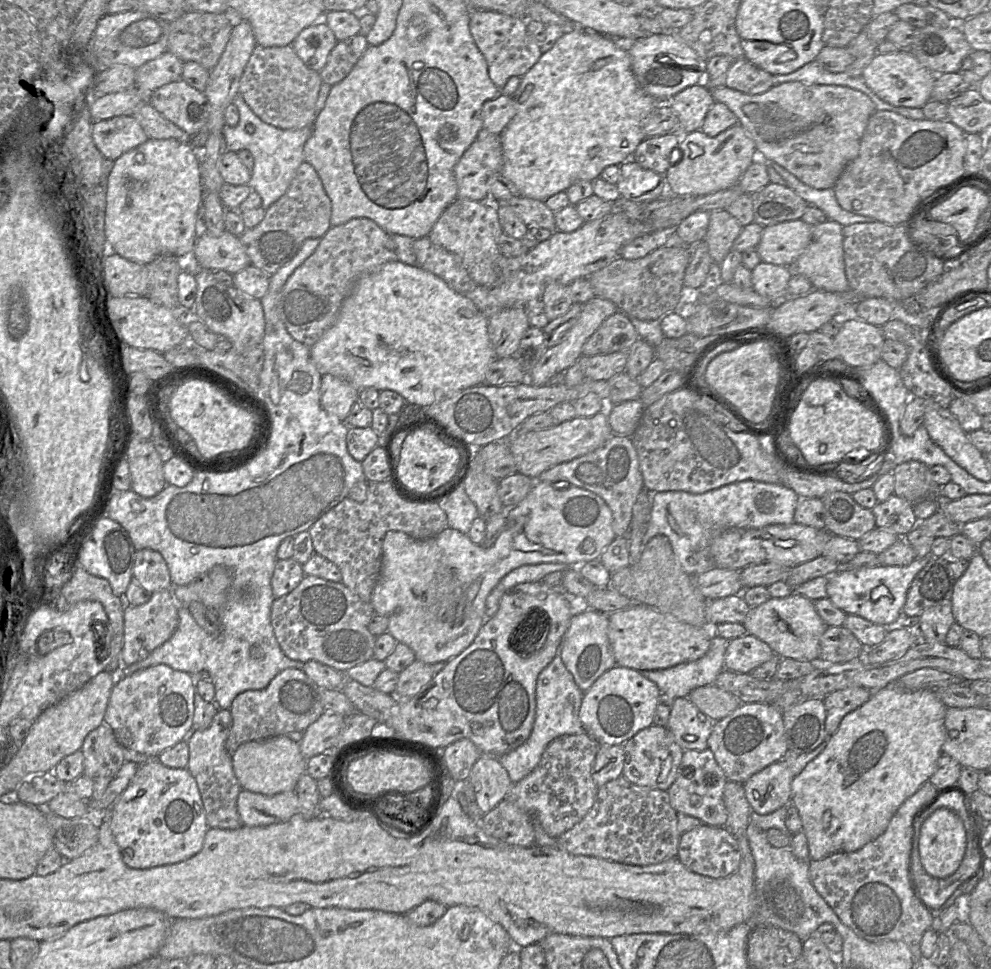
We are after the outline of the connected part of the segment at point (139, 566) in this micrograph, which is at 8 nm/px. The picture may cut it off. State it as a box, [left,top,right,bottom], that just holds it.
[132,548,171,594]

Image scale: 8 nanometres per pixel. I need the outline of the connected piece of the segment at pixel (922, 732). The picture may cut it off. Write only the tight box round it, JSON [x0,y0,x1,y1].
[791,684,948,860]

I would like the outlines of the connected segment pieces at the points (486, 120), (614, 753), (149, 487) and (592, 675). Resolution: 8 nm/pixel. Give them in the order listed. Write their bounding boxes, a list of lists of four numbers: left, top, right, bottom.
[[482,93,516,135],[591,745,624,787],[126,438,165,498],[561,604,616,692]]

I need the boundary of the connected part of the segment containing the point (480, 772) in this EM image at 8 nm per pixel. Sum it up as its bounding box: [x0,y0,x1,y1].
[467,755,512,814]

